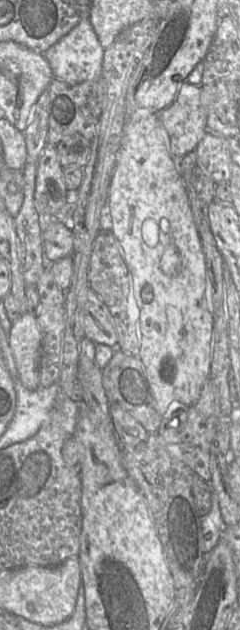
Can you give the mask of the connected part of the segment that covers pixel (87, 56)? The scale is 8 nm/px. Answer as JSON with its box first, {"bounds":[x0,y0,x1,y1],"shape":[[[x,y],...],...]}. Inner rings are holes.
{"bounds":[43,17,105,84],"shape":[[[85,17],[47,49],[43,55],[55,78],[68,84],[78,84],[96,80],[102,76],[104,51],[105,48],[101,45],[89,17]]]}

